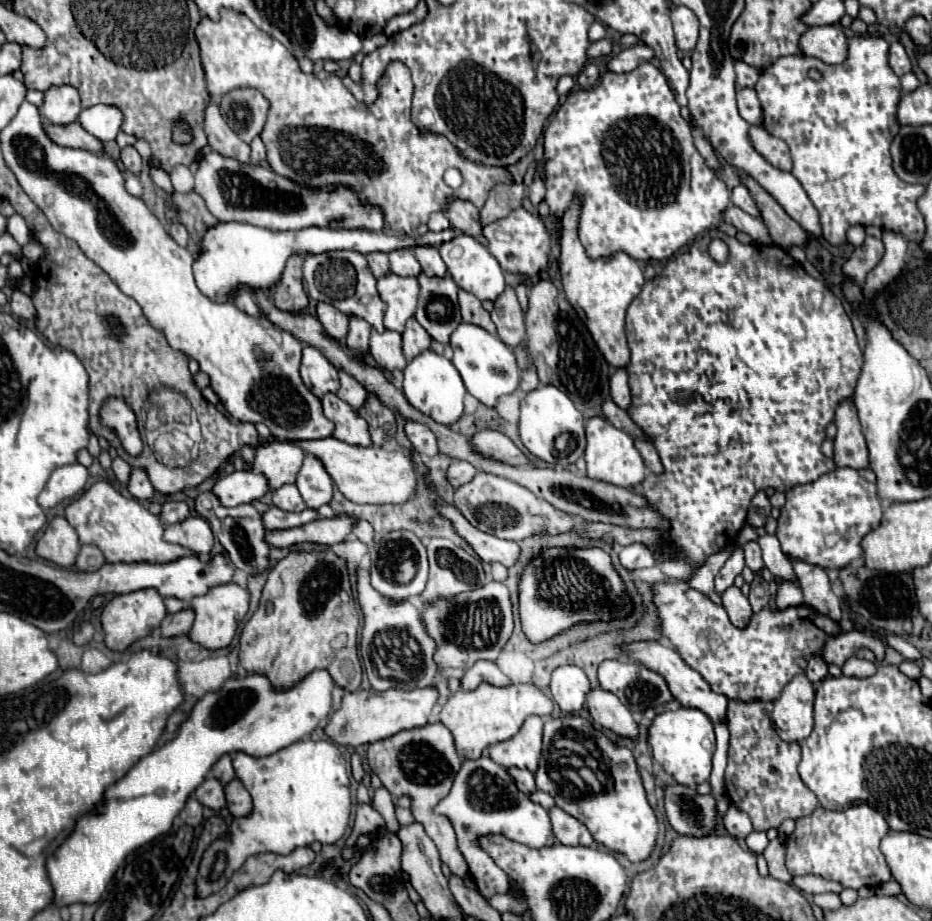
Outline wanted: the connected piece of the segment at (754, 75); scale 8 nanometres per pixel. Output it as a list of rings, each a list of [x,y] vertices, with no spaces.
[[[735,62],[735,72],[737,72],[737,84],[741,88],[753,88],[759,80],[759,70],[745,62]]]

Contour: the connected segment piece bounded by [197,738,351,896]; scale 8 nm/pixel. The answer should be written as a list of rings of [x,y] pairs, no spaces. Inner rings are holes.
[[[303,738],[279,752],[253,758],[249,754],[239,752],[233,760],[237,778],[247,786],[253,796],[255,810],[251,818],[235,818],[229,826],[229,836],[215,840],[201,864],[201,874],[197,876],[199,896],[209,896],[211,892],[219,892],[231,878],[231,874],[243,866],[249,854],[275,852],[289,854],[295,848],[309,846],[313,842],[333,844],[337,842],[347,828],[349,810],[351,810],[351,790],[349,776],[345,768],[345,760],[331,740],[311,740]],[[223,852],[227,856],[227,866],[223,876],[211,880],[211,868],[215,864],[217,854]]]

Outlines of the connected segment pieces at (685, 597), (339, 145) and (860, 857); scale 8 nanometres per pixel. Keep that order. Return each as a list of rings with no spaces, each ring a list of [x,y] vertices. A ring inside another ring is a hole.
[[[659,582],[653,586],[653,600],[661,622],[661,634],[671,640],[679,656],[697,670],[713,692],[729,700],[773,702],[793,676],[805,674],[807,662],[823,654],[829,638],[845,634],[841,626],[807,604],[785,610],[763,608],[751,616],[745,628],[735,628],[723,606],[711,602],[687,582]]]
[[[223,8],[217,22],[203,16],[195,28],[195,36],[199,42],[205,84],[211,98],[223,98],[237,88],[255,88],[267,98],[269,112],[261,140],[267,148],[267,162],[271,168],[277,174],[295,178],[295,182],[305,186],[327,186],[327,190],[331,190],[335,184],[355,186],[355,190],[359,190],[367,202],[383,208],[389,232],[415,232],[419,224],[427,224],[431,212],[441,212],[445,202],[451,198],[463,198],[481,208],[495,184],[511,182],[507,168],[467,162],[467,158],[463,158],[447,138],[417,130],[417,126],[411,122],[413,82],[409,68],[403,62],[387,64],[383,76],[377,82],[379,96],[371,106],[367,106],[353,98],[337,74],[331,74],[325,80],[319,80],[315,74],[303,74],[295,56],[279,40],[259,30],[241,12]],[[447,168],[457,168],[461,172],[463,184],[459,188],[449,188],[443,182],[443,172]]]
[[[865,802],[841,812],[829,812],[819,806],[811,816],[799,818],[795,832],[787,838],[787,870],[793,876],[817,874],[839,882],[843,888],[879,888],[891,880],[889,866],[879,850],[879,842],[887,832],[885,818]]]

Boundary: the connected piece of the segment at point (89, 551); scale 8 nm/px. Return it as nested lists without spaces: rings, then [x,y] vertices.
[[[83,544],[79,548],[79,554],[77,554],[77,560],[75,560],[75,568],[81,570],[81,572],[93,572],[93,570],[99,570],[99,566],[105,564],[105,558],[101,554],[101,550],[97,546],[91,546],[91,544]]]

